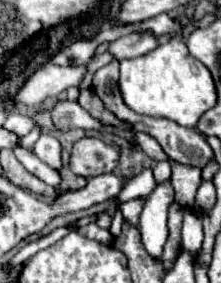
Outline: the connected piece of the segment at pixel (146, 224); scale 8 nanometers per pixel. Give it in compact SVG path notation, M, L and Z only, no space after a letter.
M162 182L156 186L152 196L144 202L144 210L140 216L140 234L144 248L154 260L160 260L164 242L168 238L168 208L174 200L174 188L170 182Z

